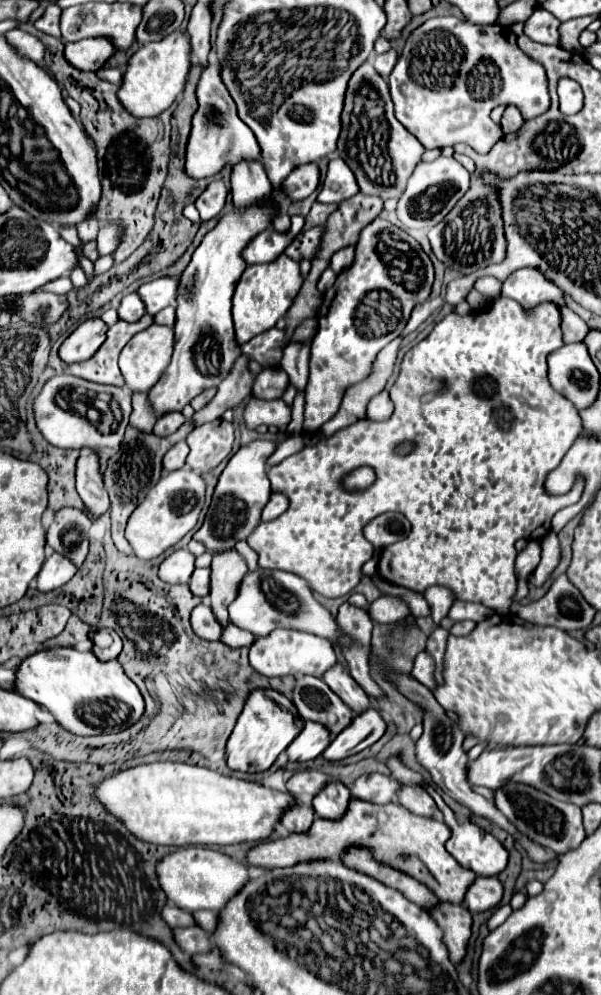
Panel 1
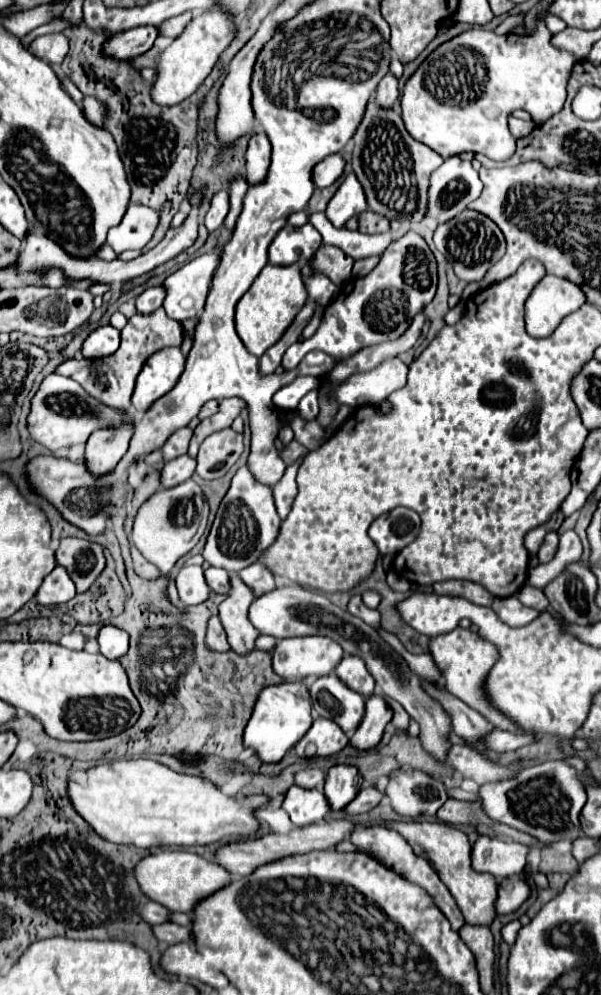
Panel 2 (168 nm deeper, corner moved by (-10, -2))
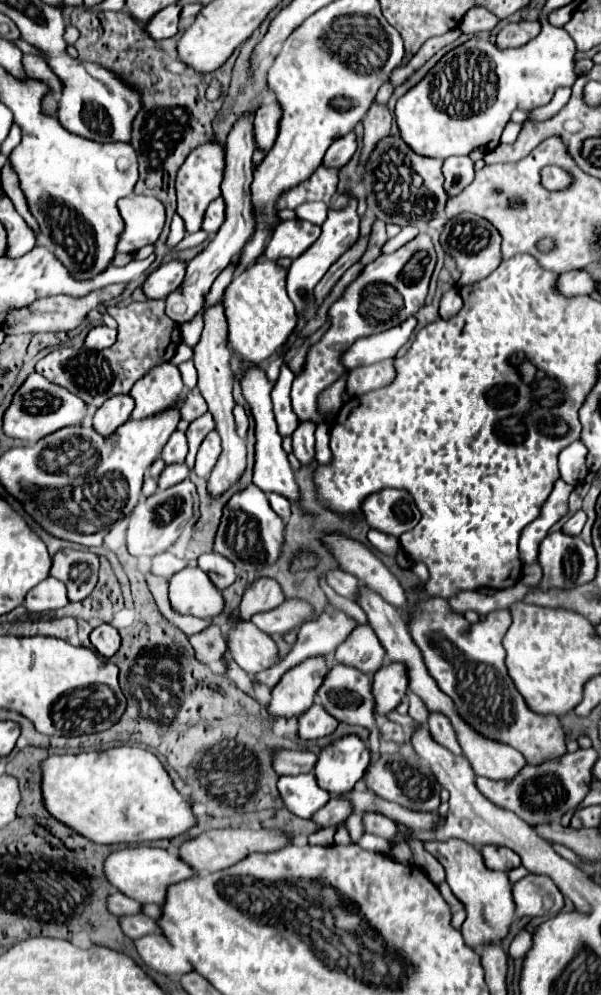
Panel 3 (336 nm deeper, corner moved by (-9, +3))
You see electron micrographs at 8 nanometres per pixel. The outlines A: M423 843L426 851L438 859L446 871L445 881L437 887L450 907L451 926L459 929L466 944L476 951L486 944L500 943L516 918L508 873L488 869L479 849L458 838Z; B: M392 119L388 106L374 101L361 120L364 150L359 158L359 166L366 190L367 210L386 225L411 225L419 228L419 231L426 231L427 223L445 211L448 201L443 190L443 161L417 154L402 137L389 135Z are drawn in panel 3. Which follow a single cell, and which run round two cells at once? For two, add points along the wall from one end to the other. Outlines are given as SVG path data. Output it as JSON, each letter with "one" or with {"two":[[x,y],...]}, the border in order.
{"A":{"two":[[445,880],[450,891],[463,905],[464,918],[459,929]]},"B":{"two":[[388,135],[384,135],[377,142],[361,169]]}}

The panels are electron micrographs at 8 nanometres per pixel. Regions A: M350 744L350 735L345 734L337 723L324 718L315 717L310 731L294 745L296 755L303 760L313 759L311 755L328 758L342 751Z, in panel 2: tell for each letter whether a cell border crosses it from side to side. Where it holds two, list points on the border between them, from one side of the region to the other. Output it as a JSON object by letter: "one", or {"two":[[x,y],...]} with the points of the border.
{"A":"one"}

